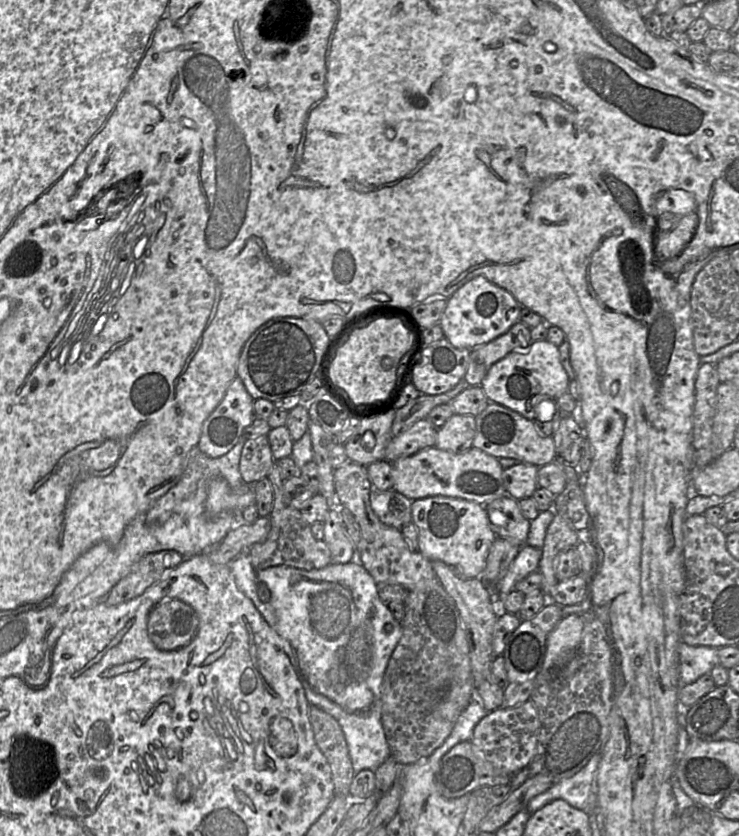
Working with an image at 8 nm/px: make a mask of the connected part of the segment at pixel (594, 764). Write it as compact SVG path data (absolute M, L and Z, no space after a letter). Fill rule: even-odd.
M599 751L576 774L555 782L545 792L530 800L526 806L527 811L532 815L550 802L562 799L570 806L588 812L601 759L602 752Z

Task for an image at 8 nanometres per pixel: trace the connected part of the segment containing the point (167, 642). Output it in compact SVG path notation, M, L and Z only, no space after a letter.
M162 598L151 609L147 631L160 650L177 650L194 638L199 626L195 610L175 598Z

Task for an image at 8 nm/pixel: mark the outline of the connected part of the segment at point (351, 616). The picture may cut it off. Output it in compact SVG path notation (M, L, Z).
M242 553L231 560L228 565L239 590L253 602L268 625L290 645L296 660L296 669L300 674L301 682L303 684L305 695L309 704L311 706L316 706L333 716L341 726L349 750L349 756L354 772L358 773L365 769L375 771L383 762L391 757L391 749L387 743L381 721L382 685L389 659L402 636L402 625L392 615L388 608L388 604L385 604L380 599L378 594L378 584L376 581L359 561L351 561L344 564L332 562L326 567L316 570L302 570L286 565L271 566L265 569L256 569L251 564L248 553Z

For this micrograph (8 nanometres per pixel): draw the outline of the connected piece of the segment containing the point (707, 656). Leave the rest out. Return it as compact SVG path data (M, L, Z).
M681 642L678 646L679 679L681 685L695 682L718 665L717 649L706 646L690 646Z

